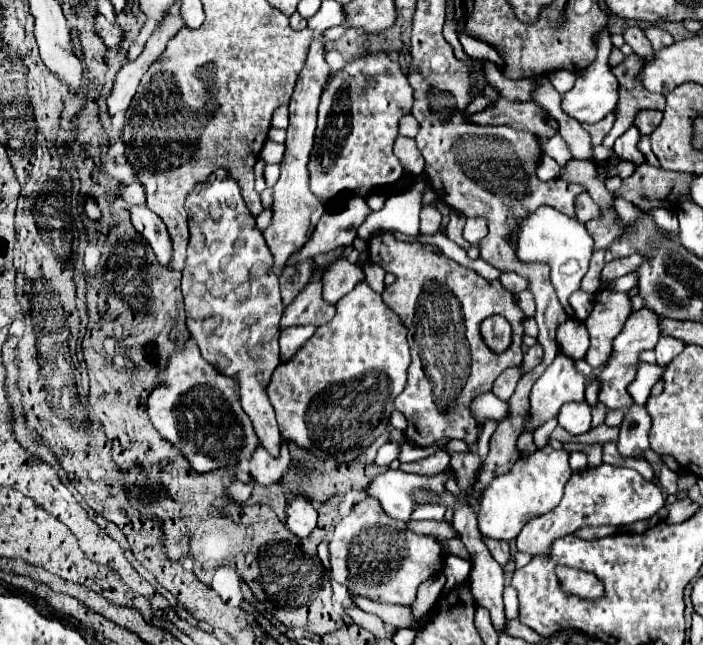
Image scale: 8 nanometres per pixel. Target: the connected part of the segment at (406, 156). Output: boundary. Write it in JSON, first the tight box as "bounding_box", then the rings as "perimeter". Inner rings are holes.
{"bounding_box":[393,135,425,175],"perimeter":[[[397,135],[395,145],[393,145],[393,153],[395,153],[395,157],[399,157],[405,173],[411,173],[411,175],[421,175],[423,173],[425,163],[423,163],[423,157],[421,157],[413,139]]]}

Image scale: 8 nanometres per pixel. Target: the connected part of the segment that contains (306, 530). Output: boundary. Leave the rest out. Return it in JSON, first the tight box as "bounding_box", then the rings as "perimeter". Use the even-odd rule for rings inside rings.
{"bounding_box":[287,493,317,539],"perimeter":[[[299,493],[297,499],[293,499],[287,515],[289,515],[287,525],[299,539],[309,537],[311,531],[315,529],[315,525],[317,525],[317,511],[311,505],[311,501],[307,501],[305,493]]]}

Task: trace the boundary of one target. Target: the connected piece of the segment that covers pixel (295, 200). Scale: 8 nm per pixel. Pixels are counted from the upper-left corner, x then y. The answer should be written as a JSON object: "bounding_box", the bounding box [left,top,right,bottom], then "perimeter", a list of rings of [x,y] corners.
{"bounding_box":[263,41,329,265],"perimeter":[[[313,41],[309,49],[307,63],[303,71],[299,73],[299,81],[295,85],[295,93],[289,103],[289,129],[287,129],[287,141],[285,141],[285,155],[281,161],[281,177],[277,185],[273,187],[273,219],[271,225],[265,229],[263,237],[275,257],[277,265],[285,265],[287,257],[293,255],[303,247],[303,243],[311,237],[315,231],[319,219],[325,213],[323,203],[311,193],[309,189],[309,177],[307,177],[307,161],[313,149],[313,135],[317,125],[317,107],[319,97],[323,91],[323,85],[329,79],[329,65],[323,57],[323,41]]]}

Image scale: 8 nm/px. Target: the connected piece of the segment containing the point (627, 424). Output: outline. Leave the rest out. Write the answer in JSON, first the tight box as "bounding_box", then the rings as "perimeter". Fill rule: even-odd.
{"bounding_box":[617,405,651,459],"perimeter":[[[631,405],[625,411],[625,417],[619,425],[619,437],[617,437],[619,455],[645,459],[645,453],[651,451],[649,429],[651,429],[651,419],[649,419],[645,407]]]}

